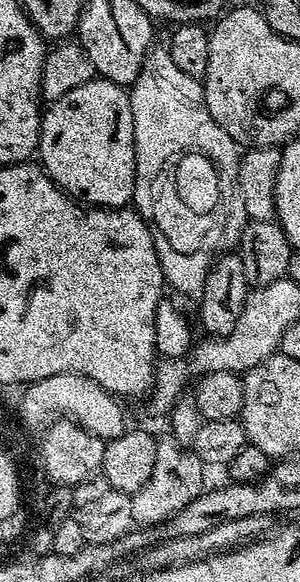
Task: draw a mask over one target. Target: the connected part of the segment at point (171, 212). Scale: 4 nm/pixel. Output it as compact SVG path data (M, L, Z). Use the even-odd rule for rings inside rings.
M150 48L139 75L128 86L135 147L135 191L132 208L149 225L165 284L185 297L196 298L217 258L238 248L246 215L239 187L241 153L236 141L215 123L205 102L205 86L179 71L168 48Z

